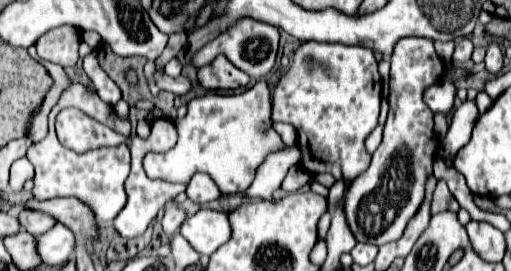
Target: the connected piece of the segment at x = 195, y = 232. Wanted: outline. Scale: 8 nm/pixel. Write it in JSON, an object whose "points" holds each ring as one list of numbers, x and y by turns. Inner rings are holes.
{"points":[[200,209,192,217,188,217,180,227,180,235,200,255,212,255,220,245,230,239,230,233,232,231,226,213,214,209]]}

